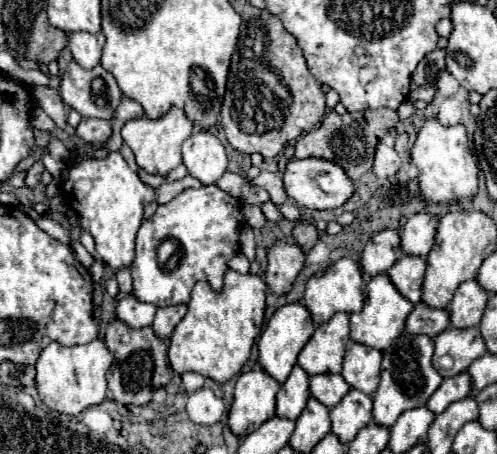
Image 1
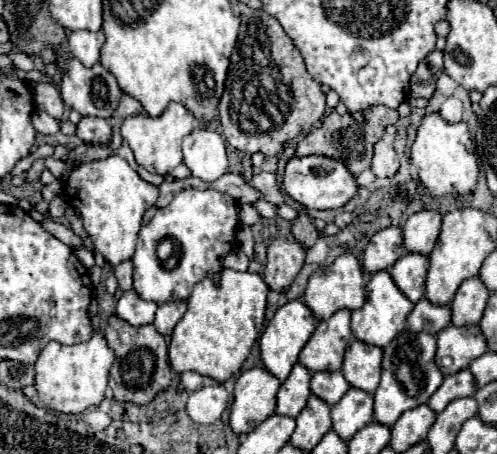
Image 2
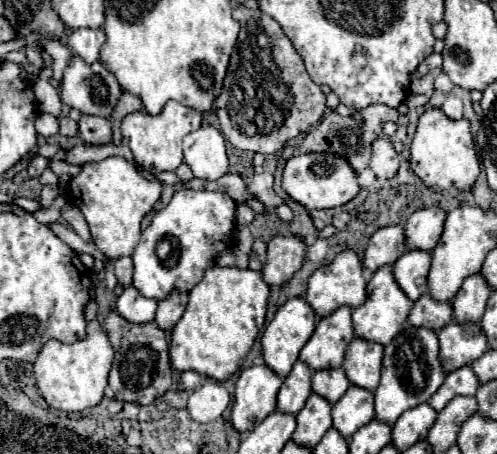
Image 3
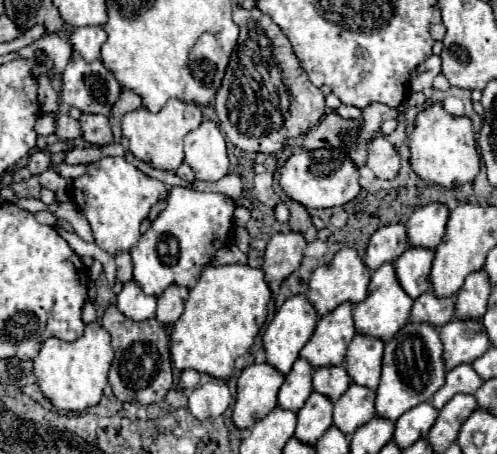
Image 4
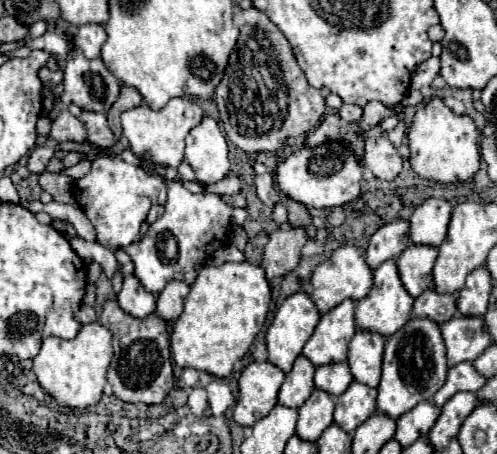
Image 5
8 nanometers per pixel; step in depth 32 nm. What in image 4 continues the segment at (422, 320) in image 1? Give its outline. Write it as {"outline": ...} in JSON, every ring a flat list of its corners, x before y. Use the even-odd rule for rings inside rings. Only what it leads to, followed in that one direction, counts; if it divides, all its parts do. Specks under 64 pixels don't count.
{"outline":[[424,292,416,298,410,320,428,320,430,324,436,324,438,328,444,326,454,316,454,298,446,296,440,298,434,292]]}

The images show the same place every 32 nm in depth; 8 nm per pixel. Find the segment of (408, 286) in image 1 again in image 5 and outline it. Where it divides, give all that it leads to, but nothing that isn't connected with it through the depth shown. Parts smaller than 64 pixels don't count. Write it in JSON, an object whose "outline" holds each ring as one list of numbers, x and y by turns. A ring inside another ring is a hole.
{"outline":[[412,244,396,258,402,284,414,298,420,296,420,292,432,288,432,270,436,258,438,248,424,244]]}

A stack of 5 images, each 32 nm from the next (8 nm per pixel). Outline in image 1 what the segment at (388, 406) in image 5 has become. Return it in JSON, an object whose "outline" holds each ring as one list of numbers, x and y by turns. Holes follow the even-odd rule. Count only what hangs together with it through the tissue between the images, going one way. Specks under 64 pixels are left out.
{"outline":[[400,334,398,340,392,342,392,346,384,352,382,360,382,378,380,386,374,392,374,422,390,428,398,416,410,408,424,406,428,398,436,392,436,388,442,382,442,376,432,366,432,354,434,354,434,338,424,334]]}

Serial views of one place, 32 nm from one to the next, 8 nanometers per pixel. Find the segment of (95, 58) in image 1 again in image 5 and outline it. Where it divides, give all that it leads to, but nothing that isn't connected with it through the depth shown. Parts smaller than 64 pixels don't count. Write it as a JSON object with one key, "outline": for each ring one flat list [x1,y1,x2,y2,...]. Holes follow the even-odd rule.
{"outline":[[86,24,86,26,78,28,74,38,80,44,84,56,98,58,100,56,100,48,106,42,106,32,104,32,102,24]]}

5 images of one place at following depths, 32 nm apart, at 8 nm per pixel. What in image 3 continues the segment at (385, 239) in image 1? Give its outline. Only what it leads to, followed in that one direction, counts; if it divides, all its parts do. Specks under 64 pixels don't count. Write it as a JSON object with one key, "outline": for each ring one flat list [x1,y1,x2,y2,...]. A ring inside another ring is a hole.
{"outline":[[400,224,380,228,372,234,364,252,364,266,376,272,380,266,394,264,406,252,406,234]]}

